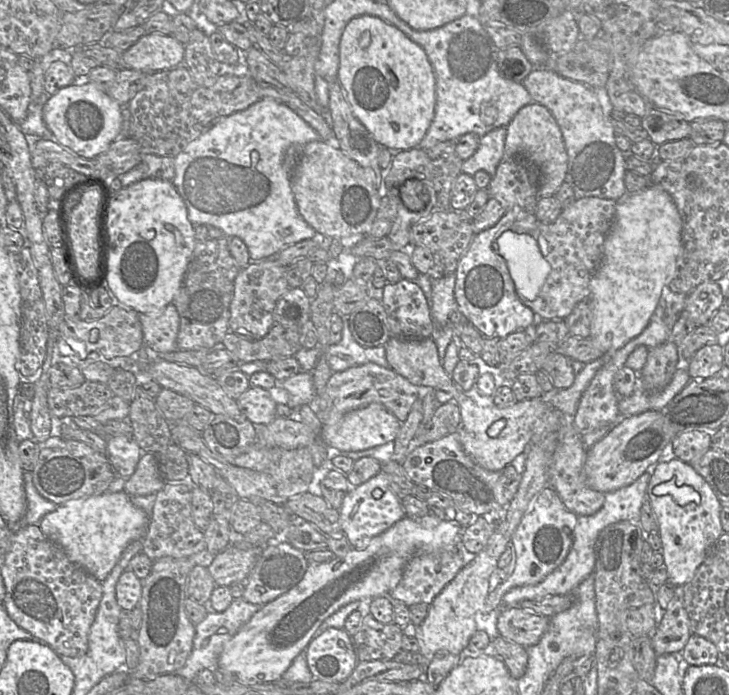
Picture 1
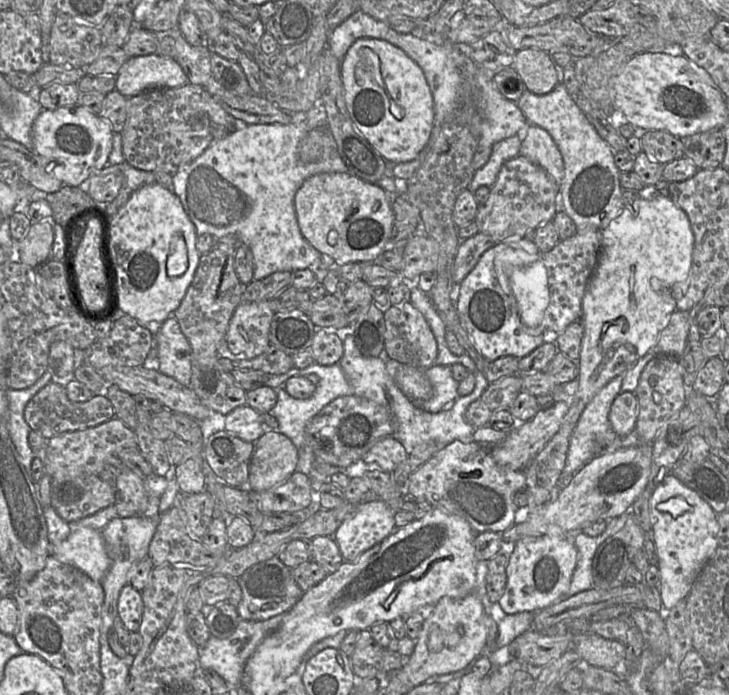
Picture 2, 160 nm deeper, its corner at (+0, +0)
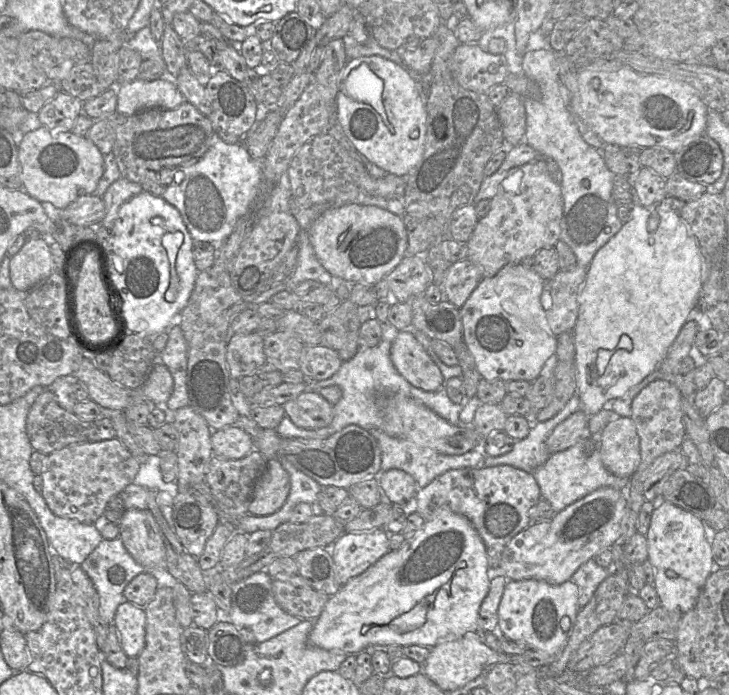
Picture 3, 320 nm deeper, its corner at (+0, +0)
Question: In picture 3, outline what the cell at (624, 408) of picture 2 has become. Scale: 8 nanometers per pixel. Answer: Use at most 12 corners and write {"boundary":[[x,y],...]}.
{"boundary":[[631,417],[609,422],[600,457],[615,476],[630,478],[640,462]]}

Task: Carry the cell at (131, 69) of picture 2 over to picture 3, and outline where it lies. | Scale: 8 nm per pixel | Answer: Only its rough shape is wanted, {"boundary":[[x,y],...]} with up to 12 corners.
{"boundary":[[165,78],[119,85],[117,112],[172,110],[185,101]]}

